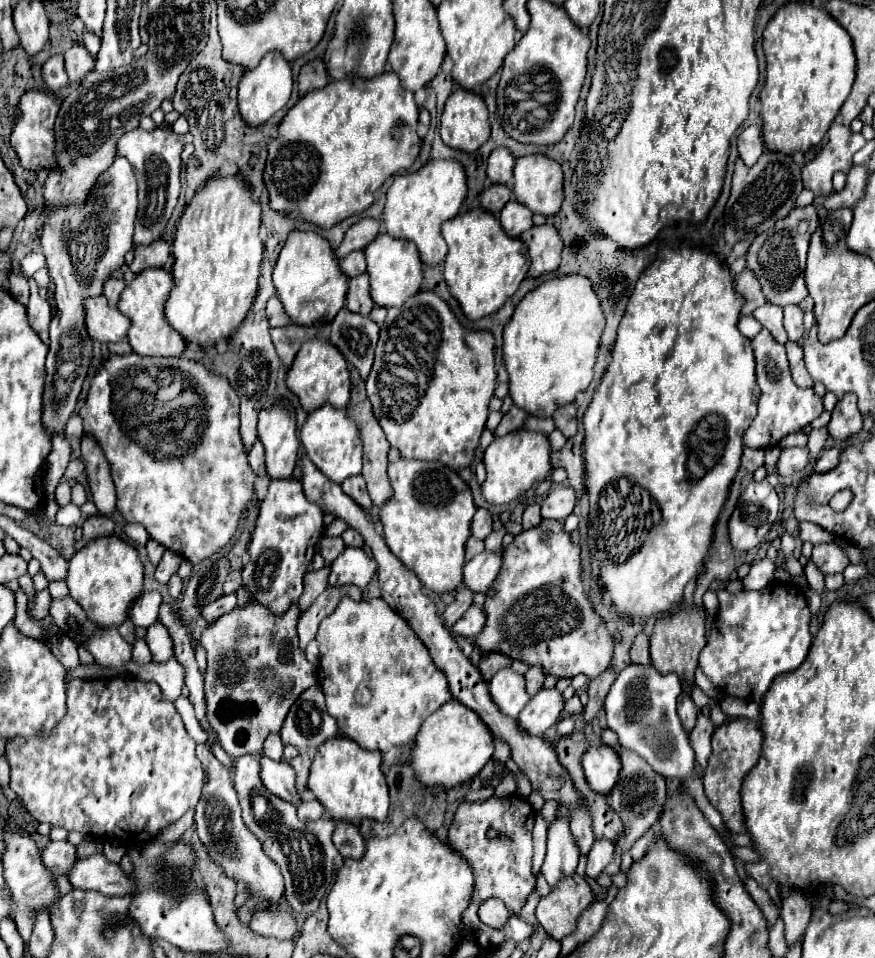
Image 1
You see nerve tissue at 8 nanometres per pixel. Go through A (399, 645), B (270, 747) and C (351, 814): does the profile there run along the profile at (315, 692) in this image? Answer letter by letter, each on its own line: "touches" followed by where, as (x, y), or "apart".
A: touches (328, 711)
B: touches (281, 738)
C: touches (326, 741)

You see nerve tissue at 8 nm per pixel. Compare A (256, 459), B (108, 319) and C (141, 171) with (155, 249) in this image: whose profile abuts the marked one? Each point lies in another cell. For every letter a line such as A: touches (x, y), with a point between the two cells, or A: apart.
A: apart
B: apart
C: touches (149, 242)

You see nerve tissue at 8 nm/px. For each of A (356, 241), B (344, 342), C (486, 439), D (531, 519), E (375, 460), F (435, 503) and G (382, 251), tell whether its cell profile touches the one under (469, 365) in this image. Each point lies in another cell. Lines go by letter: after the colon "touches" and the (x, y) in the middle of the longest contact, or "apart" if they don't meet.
A: apart
B: touches (374, 352)
C: touches (478, 445)
D: apart
E: touches (378, 421)
F: touches (430, 460)
G: touches (405, 301)

